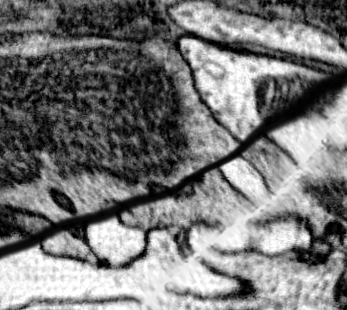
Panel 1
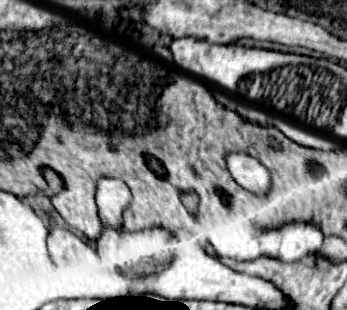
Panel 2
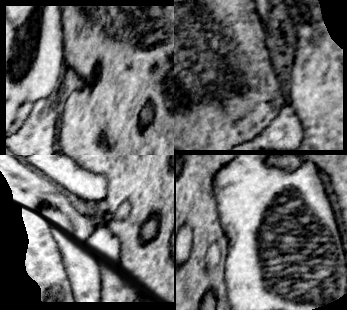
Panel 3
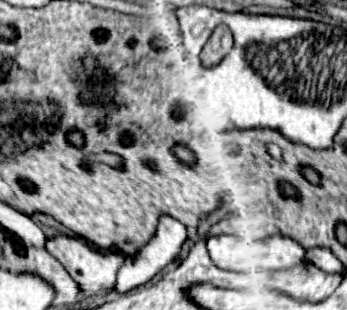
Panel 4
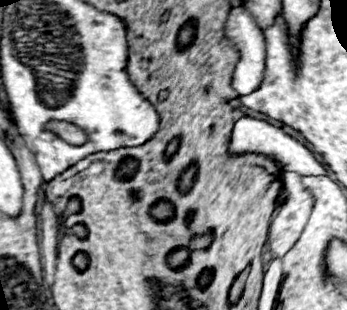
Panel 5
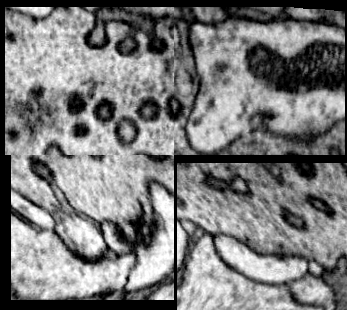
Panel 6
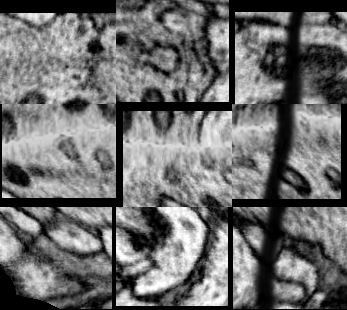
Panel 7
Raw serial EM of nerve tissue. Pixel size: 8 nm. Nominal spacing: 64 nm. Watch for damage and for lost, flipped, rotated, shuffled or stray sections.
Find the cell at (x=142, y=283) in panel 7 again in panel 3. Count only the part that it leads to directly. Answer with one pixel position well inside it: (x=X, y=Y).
(x=62, y=171)

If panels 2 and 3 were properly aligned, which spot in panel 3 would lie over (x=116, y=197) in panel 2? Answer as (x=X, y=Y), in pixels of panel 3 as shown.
(x=105, y=144)

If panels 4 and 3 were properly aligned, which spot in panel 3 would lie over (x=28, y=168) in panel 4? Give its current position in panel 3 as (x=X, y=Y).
(x=106, y=42)

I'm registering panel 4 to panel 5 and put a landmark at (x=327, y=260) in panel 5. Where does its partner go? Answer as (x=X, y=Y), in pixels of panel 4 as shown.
(x=25, y=286)

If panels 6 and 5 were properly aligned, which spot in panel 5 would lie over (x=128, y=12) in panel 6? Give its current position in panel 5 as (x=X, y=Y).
(x=49, y=239)

